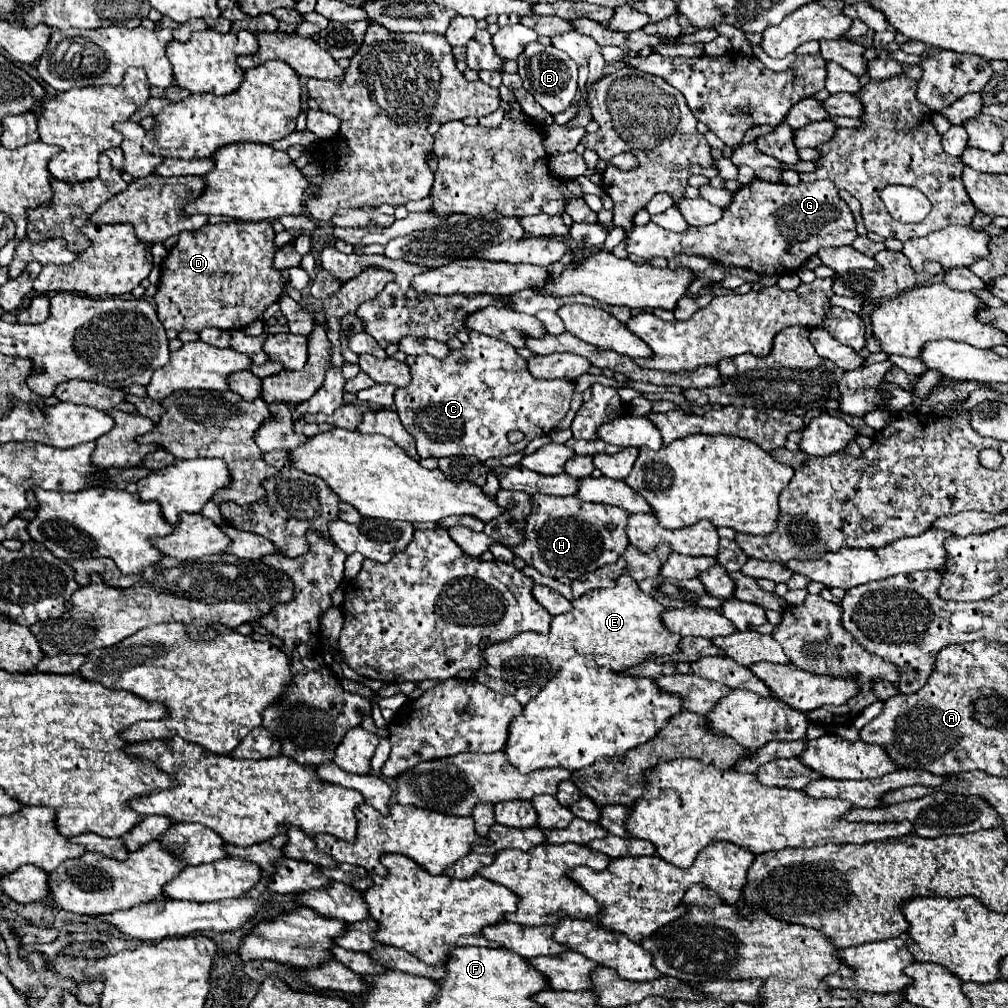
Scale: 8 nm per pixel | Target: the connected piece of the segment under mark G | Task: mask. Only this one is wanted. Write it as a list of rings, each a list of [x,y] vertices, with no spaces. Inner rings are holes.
[[[752,179],[748,185],[742,185],[734,195],[730,205],[722,209],[722,219],[718,223],[706,225],[706,227],[694,227],[690,225],[684,233],[674,233],[668,229],[662,229],[656,223],[646,225],[634,225],[634,229],[628,235],[626,251],[630,255],[642,257],[642,259],[674,259],[680,253],[686,255],[698,255],[704,259],[710,259],[712,263],[718,263],[720,267],[742,267],[750,269],[758,275],[788,275],[792,271],[802,269],[802,265],[818,253],[820,247],[826,247],[826,235],[824,233],[844,233],[844,245],[850,245],[856,239],[856,223],[850,213],[850,207],[838,197],[838,187],[830,179],[820,179],[814,183],[798,183],[798,185],[786,185],[786,183],[770,183],[762,179]]]

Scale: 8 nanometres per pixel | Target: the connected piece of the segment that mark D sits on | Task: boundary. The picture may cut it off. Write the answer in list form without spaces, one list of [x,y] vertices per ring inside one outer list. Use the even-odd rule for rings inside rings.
[[[270,221],[258,223],[218,223],[206,225],[198,231],[184,231],[180,233],[180,241],[172,247],[162,261],[160,269],[160,283],[158,293],[154,295],[158,319],[164,329],[174,331],[202,331],[204,327],[218,327],[218,329],[244,329],[246,325],[262,319],[266,307],[276,303],[288,283],[286,271],[276,271],[272,267],[272,259],[276,253],[274,245],[274,231]]]

